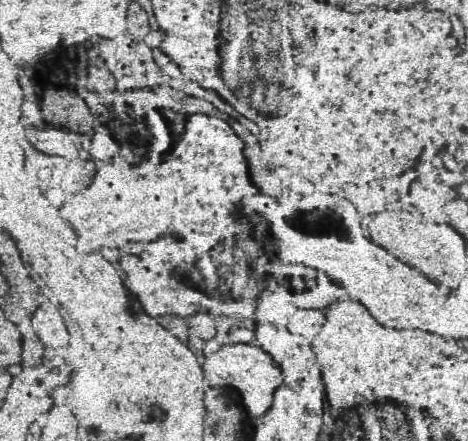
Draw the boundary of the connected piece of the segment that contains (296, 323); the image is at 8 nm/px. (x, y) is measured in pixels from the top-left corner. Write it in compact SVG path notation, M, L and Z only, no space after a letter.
M298 309L290 319L290 329L302 337L314 337L322 327L324 317L326 315L316 309Z

